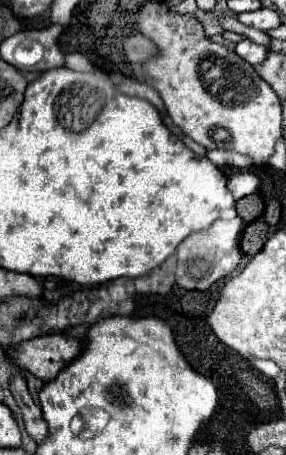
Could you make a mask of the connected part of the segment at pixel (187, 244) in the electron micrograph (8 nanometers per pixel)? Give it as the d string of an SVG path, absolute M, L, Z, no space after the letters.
M237 216L233 220L215 220L207 230L195 232L187 236L177 248L177 284L185 290L207 290L213 282L231 274L243 260L241 252L241 234L245 230L245 222Z

